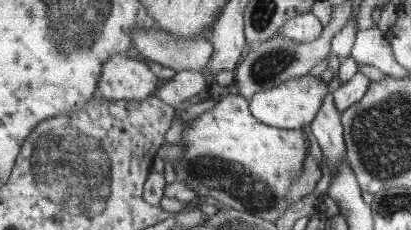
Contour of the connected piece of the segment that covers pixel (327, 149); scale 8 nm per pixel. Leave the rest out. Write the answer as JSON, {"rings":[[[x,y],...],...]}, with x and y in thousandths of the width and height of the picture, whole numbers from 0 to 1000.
{"rings":[[[798,404],[771,513],[754,548],[805,752],[800,809],[808,809],[808,791],[818,783],[830,739],[832,687],[844,678],[844,622],[830,496],[825,470],[815,461],[813,409]]]}

